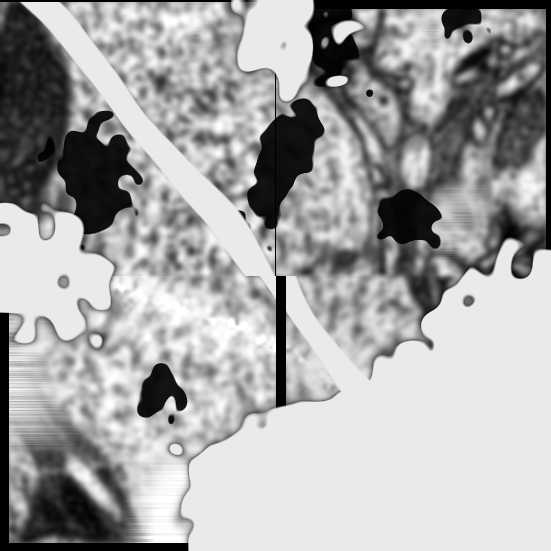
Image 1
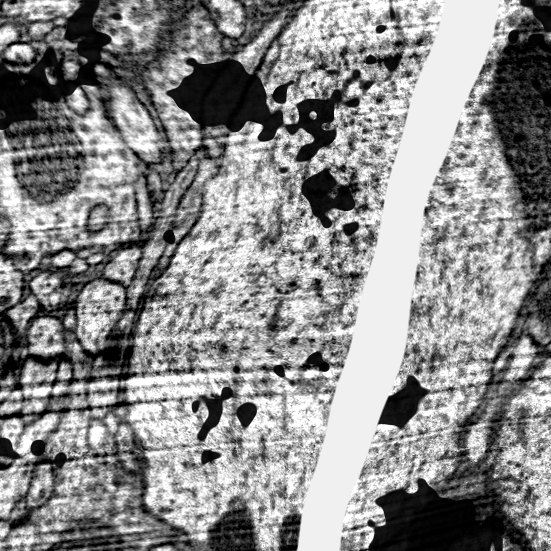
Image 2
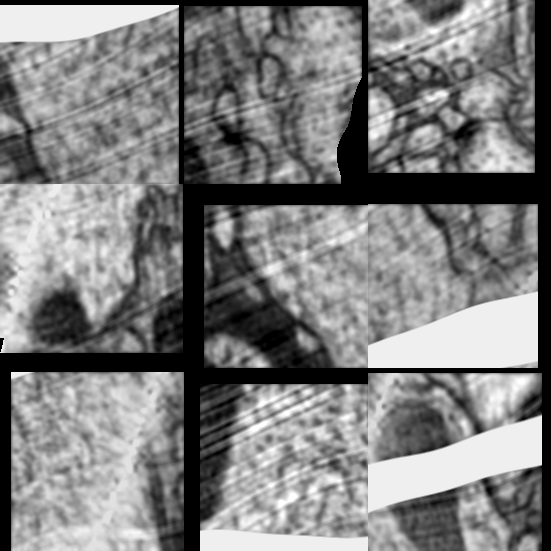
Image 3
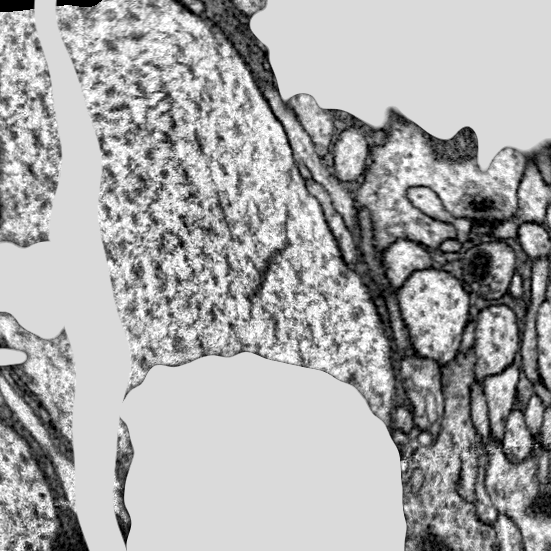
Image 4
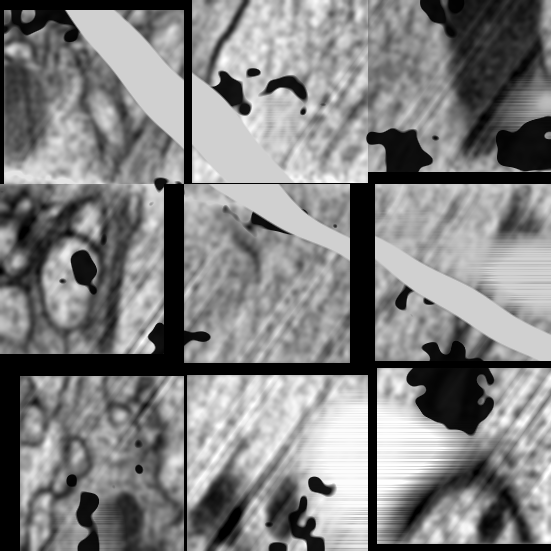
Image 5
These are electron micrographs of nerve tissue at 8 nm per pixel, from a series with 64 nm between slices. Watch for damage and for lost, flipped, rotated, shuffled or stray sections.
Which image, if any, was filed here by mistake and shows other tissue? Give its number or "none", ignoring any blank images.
none

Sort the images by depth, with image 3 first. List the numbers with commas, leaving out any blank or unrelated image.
3, 2, 5, 4, 1

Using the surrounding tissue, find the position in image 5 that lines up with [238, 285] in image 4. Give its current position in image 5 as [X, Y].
[265, 237]

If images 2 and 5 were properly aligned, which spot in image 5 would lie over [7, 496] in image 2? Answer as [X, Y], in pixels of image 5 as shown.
[46, 469]

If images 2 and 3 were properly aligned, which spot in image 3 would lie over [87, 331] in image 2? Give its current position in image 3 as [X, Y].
[374, 138]

